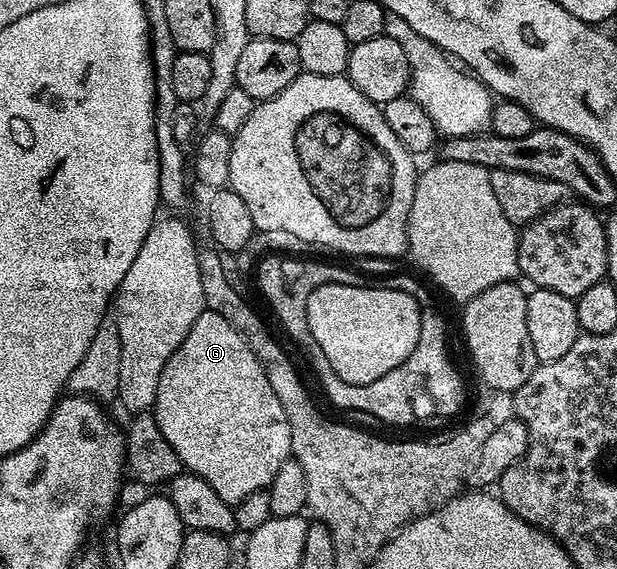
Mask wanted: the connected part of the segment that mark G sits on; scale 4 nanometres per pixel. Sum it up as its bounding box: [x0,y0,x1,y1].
[154,310,292,506]

